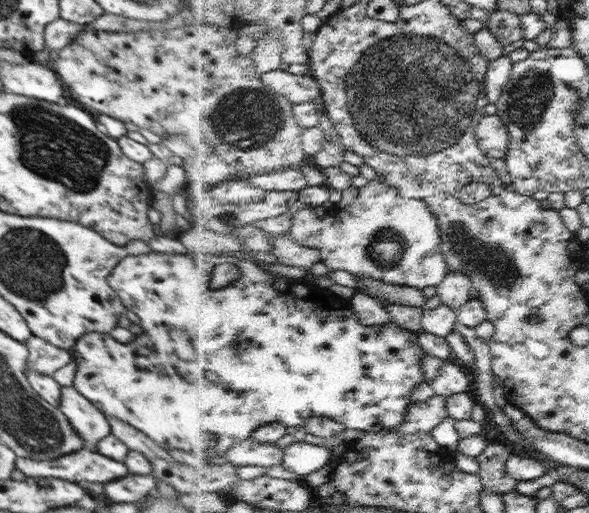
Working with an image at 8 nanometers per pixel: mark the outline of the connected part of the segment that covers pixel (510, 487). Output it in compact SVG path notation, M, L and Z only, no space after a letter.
M490 444L484 455L480 455L479 474L485 482L485 489L500 494L517 490L519 481L510 475L507 468L512 457L513 451L500 444Z

